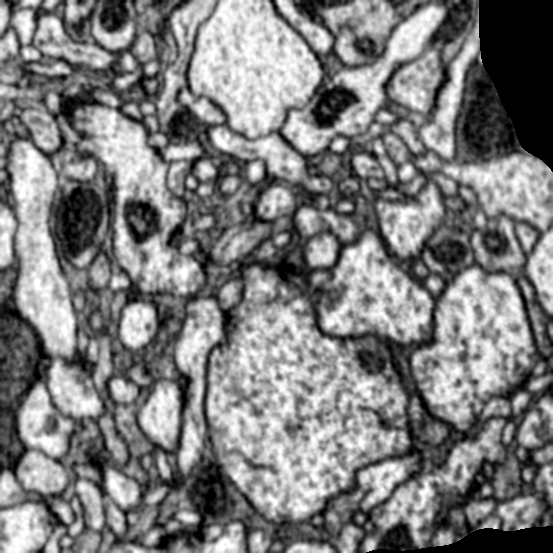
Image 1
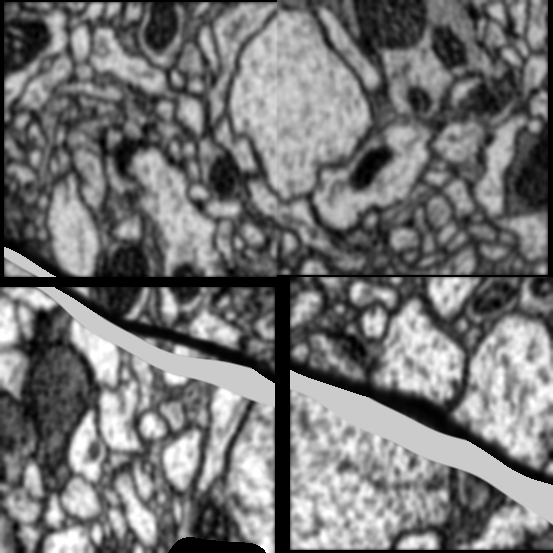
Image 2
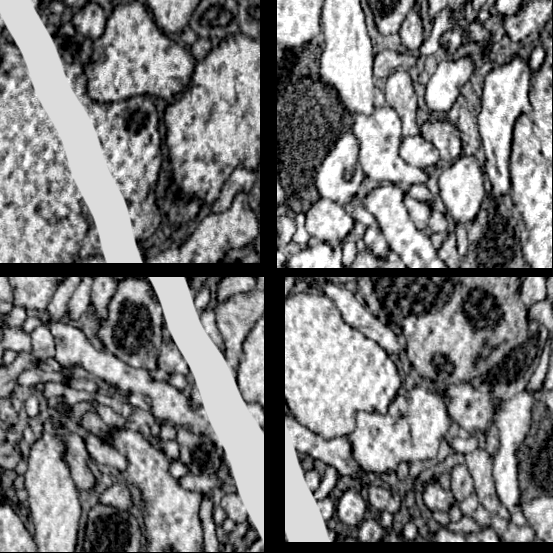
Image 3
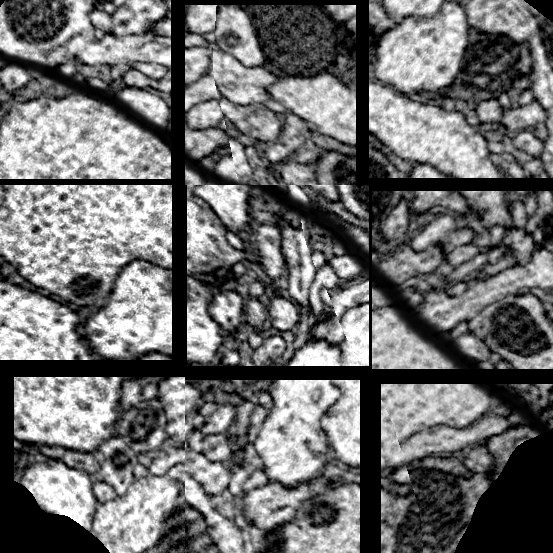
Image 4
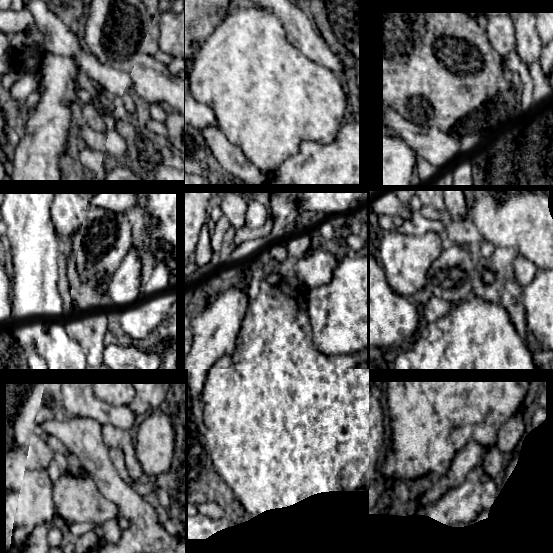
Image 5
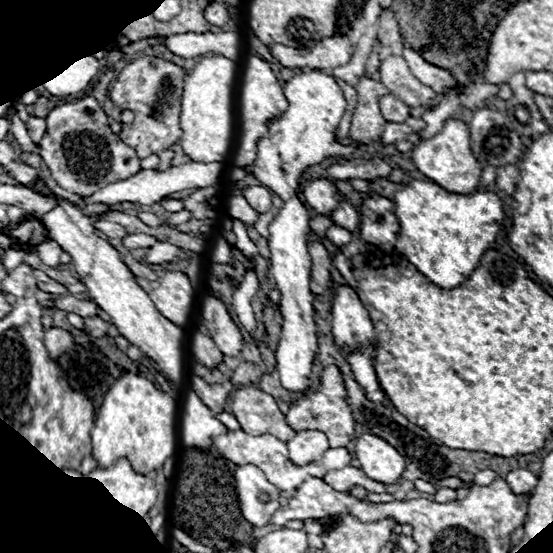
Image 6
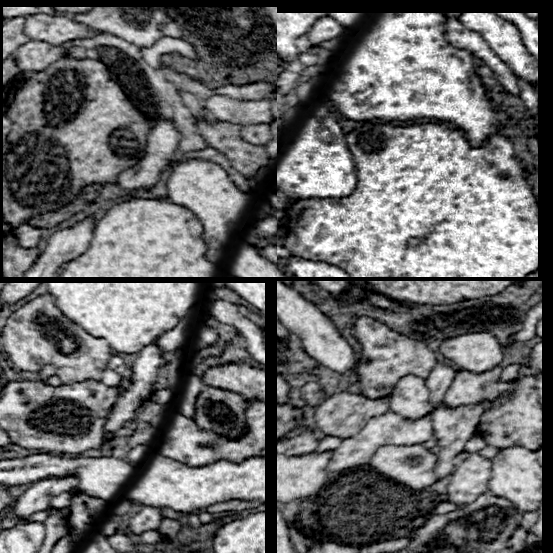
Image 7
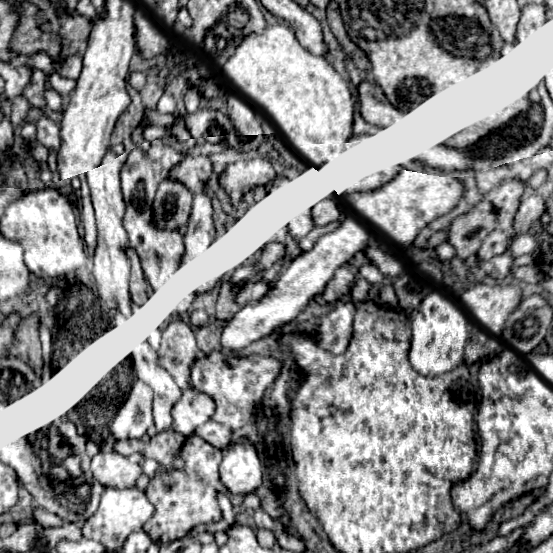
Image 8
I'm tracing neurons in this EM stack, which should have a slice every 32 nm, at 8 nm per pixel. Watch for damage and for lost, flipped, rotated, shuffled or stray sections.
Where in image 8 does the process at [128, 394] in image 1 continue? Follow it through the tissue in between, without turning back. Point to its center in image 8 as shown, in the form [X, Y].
[195, 408]

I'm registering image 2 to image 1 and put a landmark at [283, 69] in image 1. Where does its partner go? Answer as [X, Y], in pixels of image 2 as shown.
[329, 109]

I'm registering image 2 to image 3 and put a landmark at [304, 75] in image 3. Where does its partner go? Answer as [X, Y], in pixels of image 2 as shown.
[57, 342]

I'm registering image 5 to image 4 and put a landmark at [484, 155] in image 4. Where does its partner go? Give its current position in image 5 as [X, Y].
[26, 147]

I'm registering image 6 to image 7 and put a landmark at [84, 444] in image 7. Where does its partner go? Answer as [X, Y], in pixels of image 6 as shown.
[78, 190]

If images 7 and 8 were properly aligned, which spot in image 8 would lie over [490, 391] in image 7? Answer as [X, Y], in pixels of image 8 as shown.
[202, 480]

